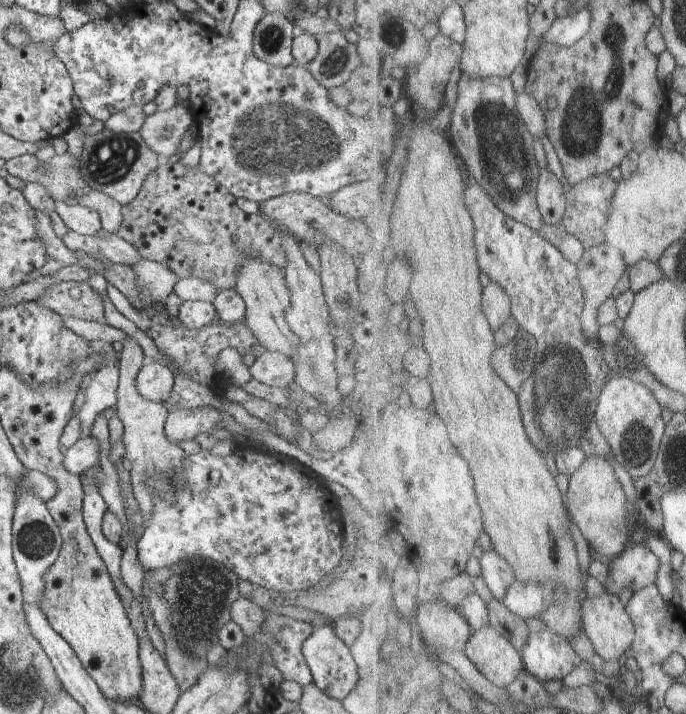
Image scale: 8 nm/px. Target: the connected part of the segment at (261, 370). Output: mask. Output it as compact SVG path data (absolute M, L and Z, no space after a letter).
M266 351L252 363L251 376L269 387L285 389L295 385L295 365L289 357Z

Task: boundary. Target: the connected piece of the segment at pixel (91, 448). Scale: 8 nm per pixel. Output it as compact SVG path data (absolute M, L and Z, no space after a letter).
M92 435L90 438L79 439L74 446L65 450L64 464L70 474L83 475L90 468L100 463L99 442Z

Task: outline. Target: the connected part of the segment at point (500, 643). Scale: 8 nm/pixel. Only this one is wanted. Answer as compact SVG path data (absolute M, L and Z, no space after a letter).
M492 626L478 630L466 652L480 670L500 687L514 684L527 670L526 660L516 644Z

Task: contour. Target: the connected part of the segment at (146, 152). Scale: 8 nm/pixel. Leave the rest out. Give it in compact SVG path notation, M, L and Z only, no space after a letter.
M104 129L98 134L86 135L79 158L80 178L90 190L102 192L116 200L121 207L129 204L140 193L146 176L158 168L161 158L150 150L139 132L110 132Z

